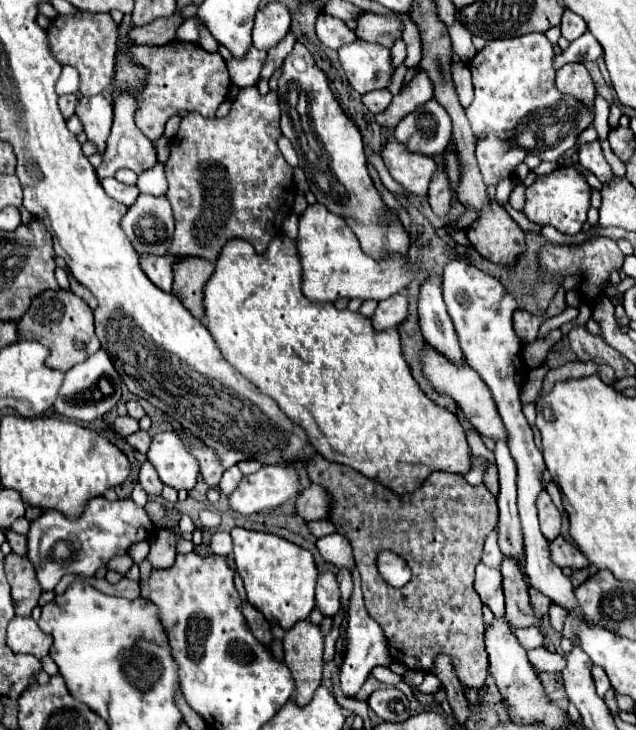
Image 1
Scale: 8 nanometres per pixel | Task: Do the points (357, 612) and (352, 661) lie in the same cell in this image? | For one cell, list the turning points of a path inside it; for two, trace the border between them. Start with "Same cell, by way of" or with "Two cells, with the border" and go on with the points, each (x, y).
Same cell, by way of (357, 637)

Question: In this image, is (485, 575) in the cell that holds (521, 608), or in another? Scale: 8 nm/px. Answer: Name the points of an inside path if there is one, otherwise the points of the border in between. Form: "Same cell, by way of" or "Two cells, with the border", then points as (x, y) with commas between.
Two cells, with the border (500, 569), (502, 573), (502, 588), (504, 591), (504, 598), (506, 603), (505, 616)

